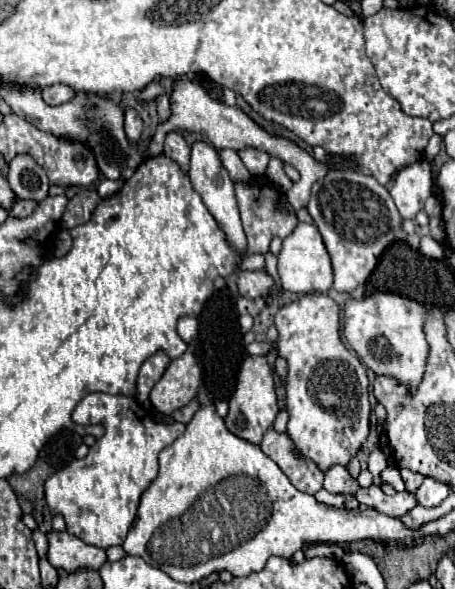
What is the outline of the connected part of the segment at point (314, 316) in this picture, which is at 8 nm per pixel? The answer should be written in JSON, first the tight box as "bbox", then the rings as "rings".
{"bbox":[276,294,370,472],"rings":[[[304,294],[302,298],[282,306],[276,312],[278,328],[278,356],[288,364],[286,374],[286,410],[288,436],[322,472],[334,464],[348,466],[350,458],[358,454],[370,434],[370,400],[368,376],[364,364],[340,340],[340,306],[328,294]]]}

